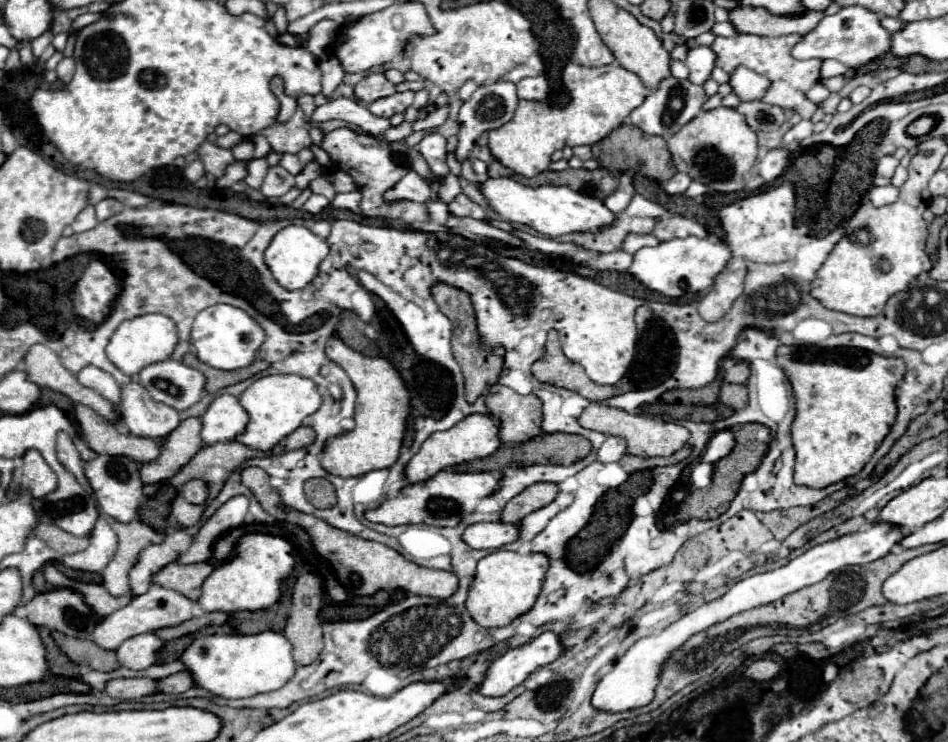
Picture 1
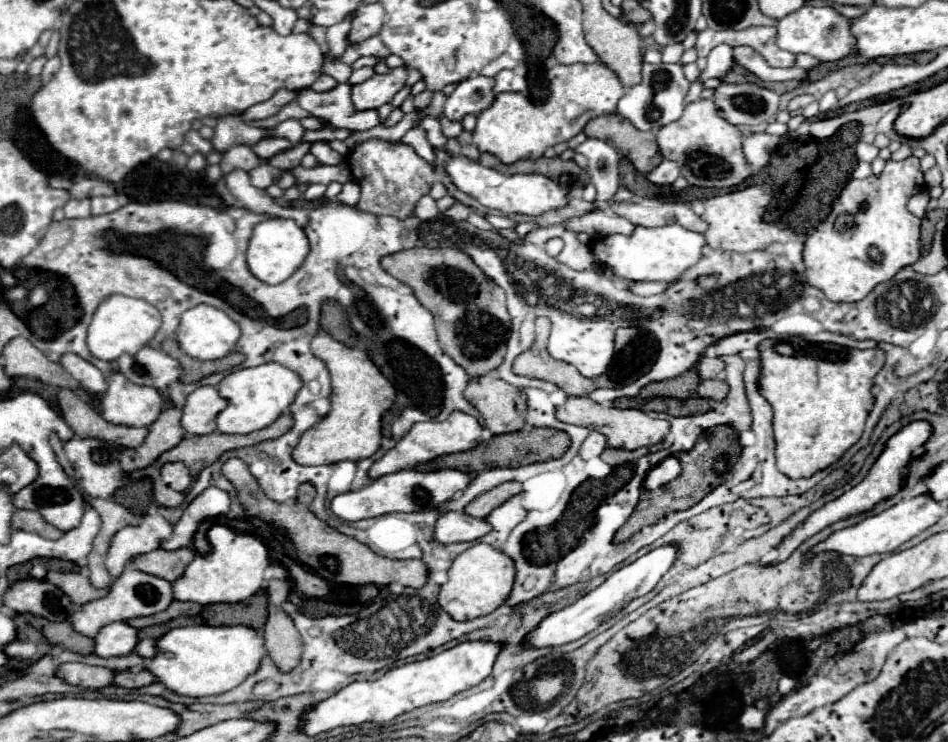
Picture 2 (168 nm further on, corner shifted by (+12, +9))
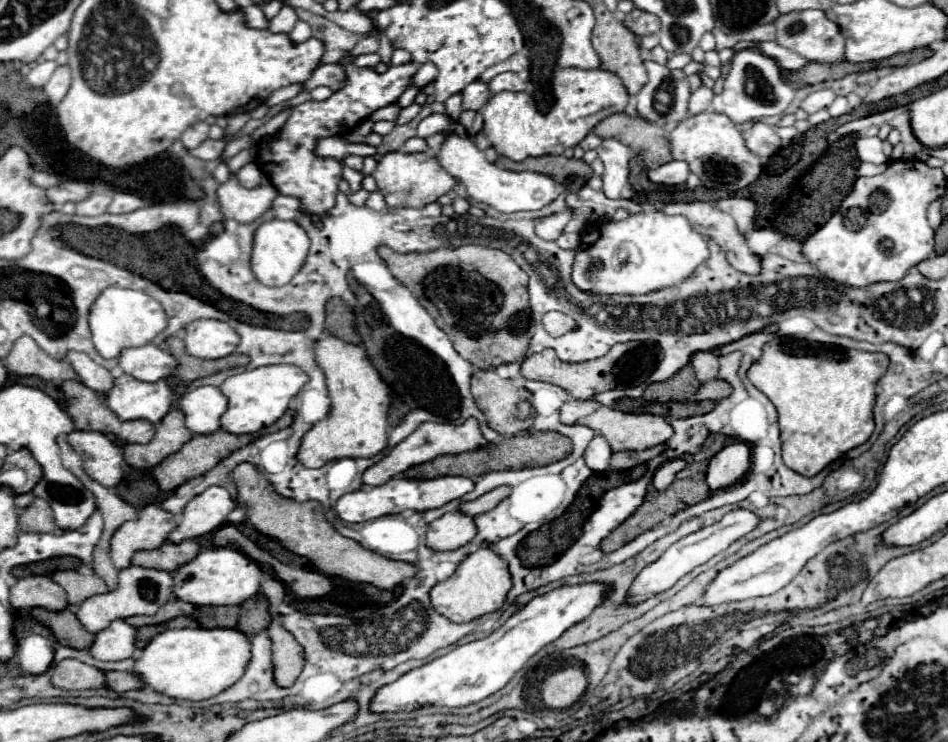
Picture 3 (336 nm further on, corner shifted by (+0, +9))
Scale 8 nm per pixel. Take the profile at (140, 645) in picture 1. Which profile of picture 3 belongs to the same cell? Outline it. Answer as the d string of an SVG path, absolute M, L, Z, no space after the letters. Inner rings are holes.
M113 621L107 629L95 633L89 653L99 661L121 661L135 653L135 629L125 621Z

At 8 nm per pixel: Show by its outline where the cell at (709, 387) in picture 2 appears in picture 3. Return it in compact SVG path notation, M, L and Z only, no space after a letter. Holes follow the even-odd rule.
M713 379L713 381L707 381L699 387L699 391L695 393L695 401L705 401L705 399L711 399L711 401L719 401L723 397L731 395L731 385L727 381L721 381L721 379Z

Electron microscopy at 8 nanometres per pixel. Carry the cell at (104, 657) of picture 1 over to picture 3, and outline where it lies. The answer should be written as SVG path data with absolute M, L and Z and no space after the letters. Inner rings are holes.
M35 607L31 609L31 617L47 625L61 645L75 647L75 649L89 649L91 641L95 639L93 633L89 633L87 629L83 629L83 625L79 625L79 619L69 609L47 611L47 609Z

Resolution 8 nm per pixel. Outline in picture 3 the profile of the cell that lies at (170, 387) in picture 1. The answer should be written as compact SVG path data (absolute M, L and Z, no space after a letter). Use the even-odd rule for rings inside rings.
M153 343L143 345L143 347L123 349L117 361L119 361L119 367L127 375L131 375L139 381L149 381L149 383L169 377L177 367L175 357L171 357L171 353L167 353L167 349L157 347Z

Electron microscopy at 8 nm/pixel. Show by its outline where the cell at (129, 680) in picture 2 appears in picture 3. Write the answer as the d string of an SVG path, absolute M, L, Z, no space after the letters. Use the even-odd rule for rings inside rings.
M107 671L105 673L105 687L111 687L115 693L125 693L131 689L141 689L139 679L127 671Z

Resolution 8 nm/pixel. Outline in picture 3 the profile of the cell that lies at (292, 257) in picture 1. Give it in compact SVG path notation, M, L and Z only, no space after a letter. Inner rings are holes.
M271 219L271 221L261 223L255 231L253 253L251 253L251 269L253 269L255 277L267 287L285 285L303 267L307 251L309 251L309 237L303 231L303 227L299 227L295 221Z

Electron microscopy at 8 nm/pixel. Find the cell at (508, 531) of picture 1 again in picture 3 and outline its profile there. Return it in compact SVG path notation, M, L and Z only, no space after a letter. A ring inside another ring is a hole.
M459 511L445 513L443 517L429 523L425 545L435 551L453 551L469 543L475 537L475 533L477 529L471 517Z

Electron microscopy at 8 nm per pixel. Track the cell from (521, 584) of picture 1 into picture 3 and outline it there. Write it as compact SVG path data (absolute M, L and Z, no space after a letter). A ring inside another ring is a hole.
M481 547L475 553L471 553L455 569L455 573L451 577L437 583L429 591L429 599L431 599L433 609L439 615L447 617L453 623L467 623L481 615L497 611L503 605L509 589L511 589L511 575L509 575L507 563L499 555L495 555L489 547Z

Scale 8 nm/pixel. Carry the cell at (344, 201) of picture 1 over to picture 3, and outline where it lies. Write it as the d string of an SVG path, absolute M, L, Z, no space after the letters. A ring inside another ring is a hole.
M379 191L371 193L371 197L369 197L369 201L367 201L367 207L371 207L373 211L381 211L381 213L389 213L389 211L391 211L391 209L387 207L387 203L385 203L385 197L383 197Z

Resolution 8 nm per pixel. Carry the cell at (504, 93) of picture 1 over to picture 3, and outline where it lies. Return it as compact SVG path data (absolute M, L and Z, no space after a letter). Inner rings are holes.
M473 81L471 85L467 85L467 87L461 91L461 95L463 95L463 109L473 109L473 111L477 111L477 109L481 109L481 107L489 101L491 91L489 91L487 83L483 83L483 81Z

